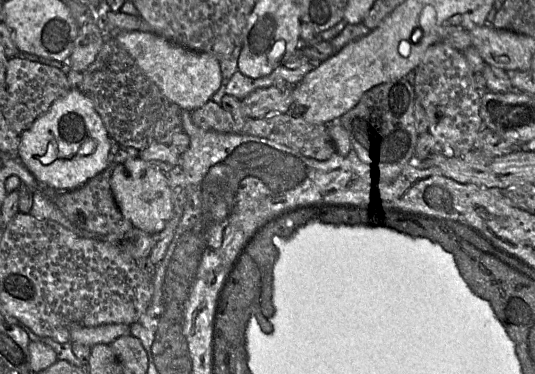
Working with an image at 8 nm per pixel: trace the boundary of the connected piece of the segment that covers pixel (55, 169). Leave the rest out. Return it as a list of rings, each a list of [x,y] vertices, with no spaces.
[[[70,89],[20,135],[19,160],[48,191],[70,191],[84,185],[110,164],[110,135],[92,101],[79,90]]]

